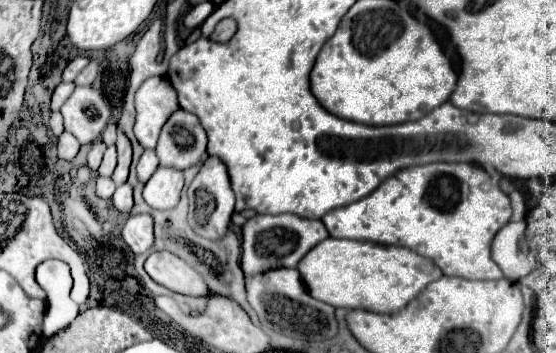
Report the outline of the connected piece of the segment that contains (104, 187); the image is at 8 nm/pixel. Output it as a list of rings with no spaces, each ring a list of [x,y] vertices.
[[[99,177],[97,179],[97,195],[107,199],[107,197],[113,197],[113,191],[115,191],[115,183],[111,177]]]

